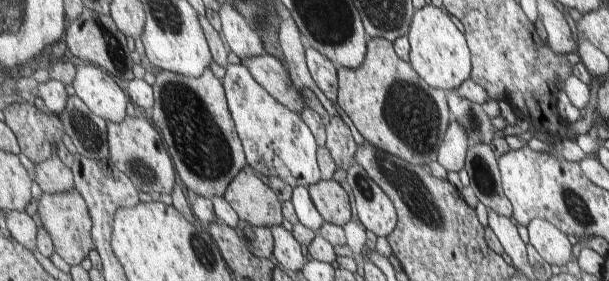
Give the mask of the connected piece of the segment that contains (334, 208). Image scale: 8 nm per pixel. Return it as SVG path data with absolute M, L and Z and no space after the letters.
M321 180L309 188L309 193L326 222L346 226L352 220L350 196L336 180Z

